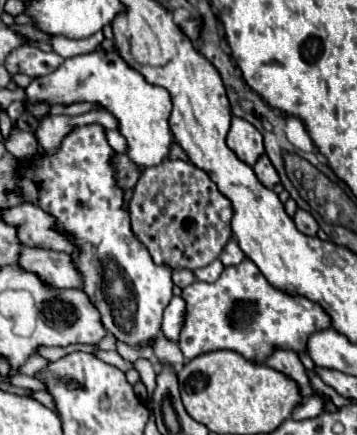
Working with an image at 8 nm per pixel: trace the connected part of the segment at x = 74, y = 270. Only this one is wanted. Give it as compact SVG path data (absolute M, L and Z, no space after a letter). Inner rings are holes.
M24 247L18 265L38 273L46 283L58 289L76 289L84 285L84 275L68 253Z

